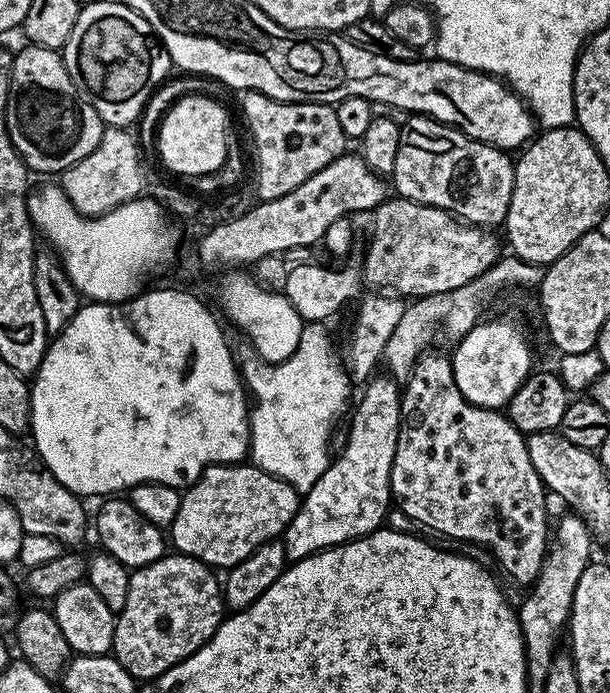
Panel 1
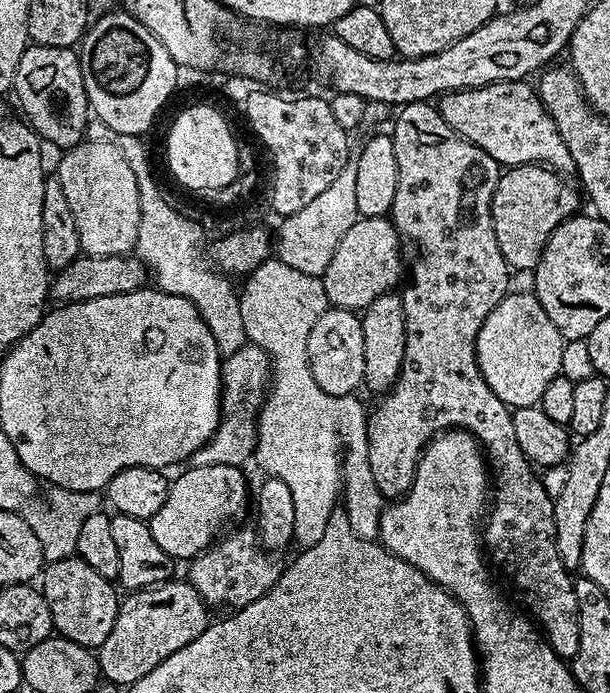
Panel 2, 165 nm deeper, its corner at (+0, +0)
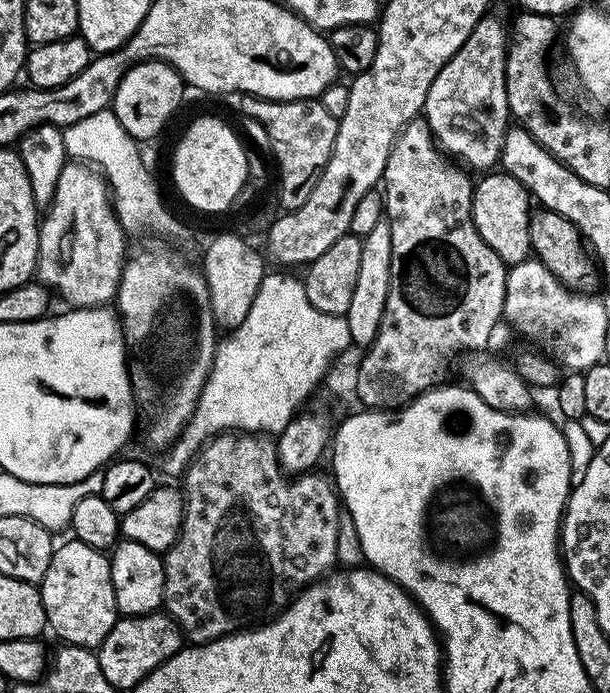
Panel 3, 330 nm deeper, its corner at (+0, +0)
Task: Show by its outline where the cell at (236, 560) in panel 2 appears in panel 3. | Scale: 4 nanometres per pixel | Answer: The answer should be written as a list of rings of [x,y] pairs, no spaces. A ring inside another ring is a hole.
[[[230,431],[217,435],[193,457],[182,477],[185,525],[175,544],[162,556],[163,607],[175,620],[185,641],[208,644],[232,632],[259,626],[279,616],[308,585],[333,571],[337,563],[342,501],[333,481],[318,473],[313,470],[297,475],[291,484],[280,467],[275,439],[254,432]]]

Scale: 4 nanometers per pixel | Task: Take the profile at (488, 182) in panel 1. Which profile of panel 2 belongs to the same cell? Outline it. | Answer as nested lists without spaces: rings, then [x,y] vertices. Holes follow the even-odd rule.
[[[431,103],[405,104],[395,113],[395,120],[396,125],[390,129],[390,135],[394,142],[394,154],[398,158],[398,190],[394,194],[390,219],[401,237],[407,243],[409,240],[424,260],[418,261],[413,268],[411,265],[412,281],[403,285],[406,346],[400,373],[391,388],[383,393],[384,401],[376,409],[371,409],[368,417],[370,474],[381,496],[399,498],[410,490],[420,456],[440,433],[463,430],[473,436],[490,461],[490,480],[494,485],[494,499],[482,524],[483,547],[489,557],[492,555],[498,563],[504,564],[505,570],[512,575],[513,586],[524,592],[532,607],[531,615],[542,629],[548,647],[554,649],[561,660],[571,662],[580,649],[582,630],[574,576],[565,568],[562,558],[558,558],[554,499],[544,489],[543,479],[532,461],[525,456],[522,446],[518,446],[518,437],[514,435],[513,409],[505,405],[487,385],[476,361],[479,328],[487,315],[510,292],[510,269],[506,258],[502,258],[502,250],[498,250],[498,238],[492,221],[492,199],[500,181],[502,166],[490,158],[486,150],[457,134]]]

